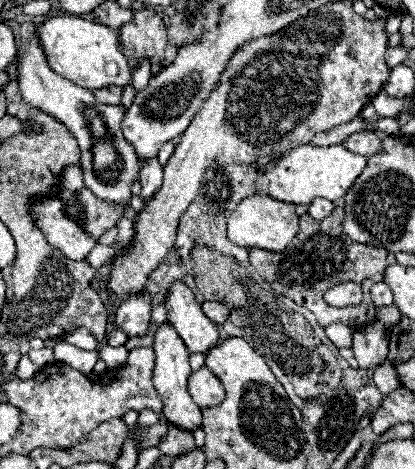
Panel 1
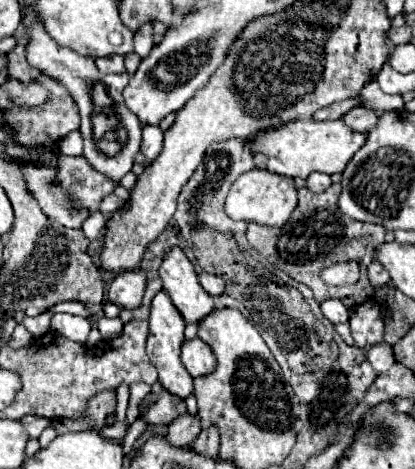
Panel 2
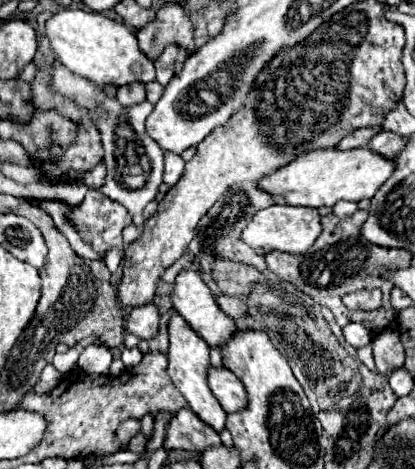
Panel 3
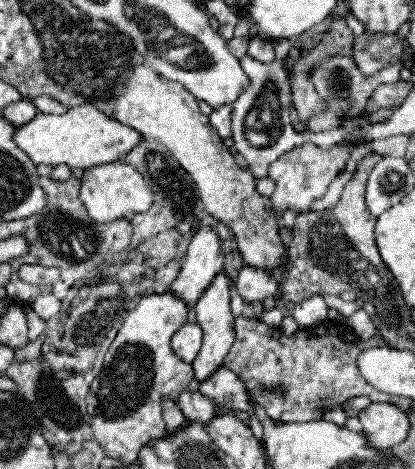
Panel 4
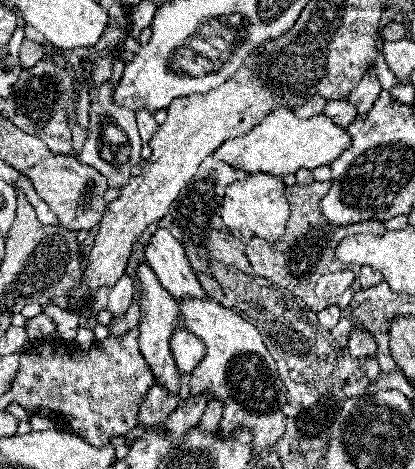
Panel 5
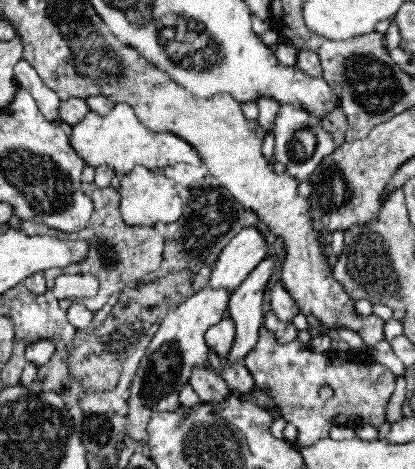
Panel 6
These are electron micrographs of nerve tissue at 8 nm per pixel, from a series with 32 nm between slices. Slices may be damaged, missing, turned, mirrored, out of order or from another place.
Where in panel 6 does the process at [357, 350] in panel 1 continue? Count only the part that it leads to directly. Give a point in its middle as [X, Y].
[41, 351]

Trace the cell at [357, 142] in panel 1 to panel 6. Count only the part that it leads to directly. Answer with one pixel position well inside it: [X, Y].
[72, 111]

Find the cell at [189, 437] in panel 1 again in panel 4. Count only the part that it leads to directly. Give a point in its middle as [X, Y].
[222, 388]

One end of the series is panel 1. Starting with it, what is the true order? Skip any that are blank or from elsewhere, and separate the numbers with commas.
1, 2, 3, 4, 5, 6

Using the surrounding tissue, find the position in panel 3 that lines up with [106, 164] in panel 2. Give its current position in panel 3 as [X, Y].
[128, 196]

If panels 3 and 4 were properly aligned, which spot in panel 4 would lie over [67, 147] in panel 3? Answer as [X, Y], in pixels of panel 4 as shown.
[327, 95]

